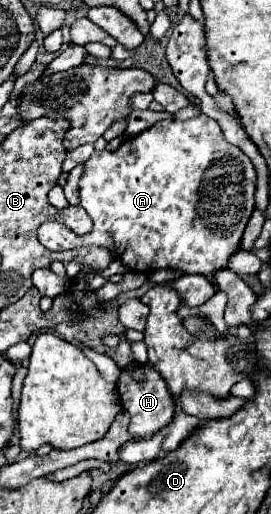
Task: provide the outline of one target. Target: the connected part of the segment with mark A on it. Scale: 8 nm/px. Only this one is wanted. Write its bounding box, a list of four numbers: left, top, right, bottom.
[37,113,255,281]

